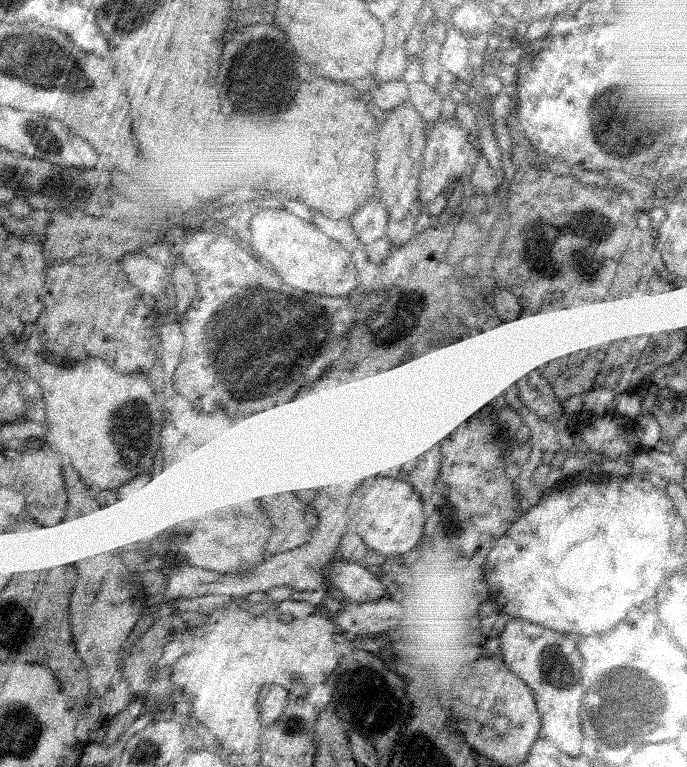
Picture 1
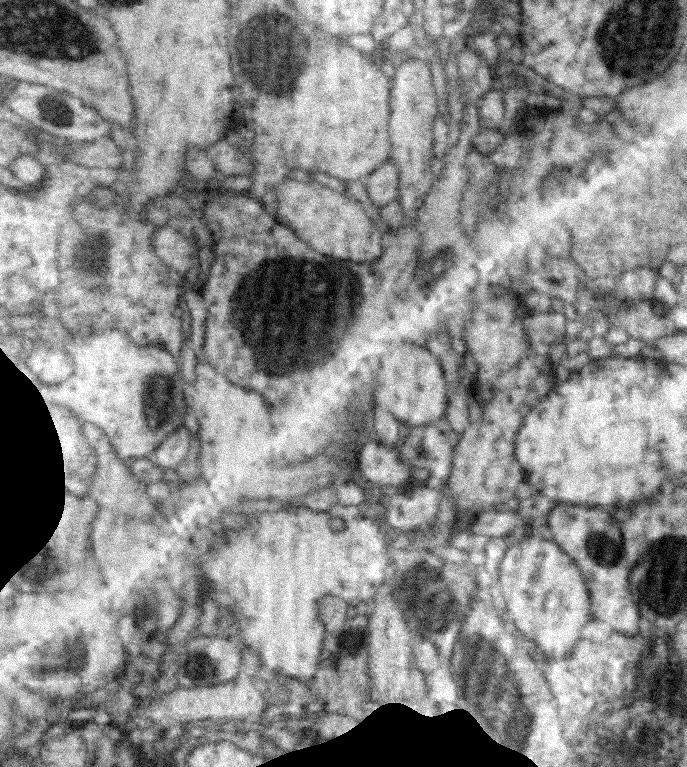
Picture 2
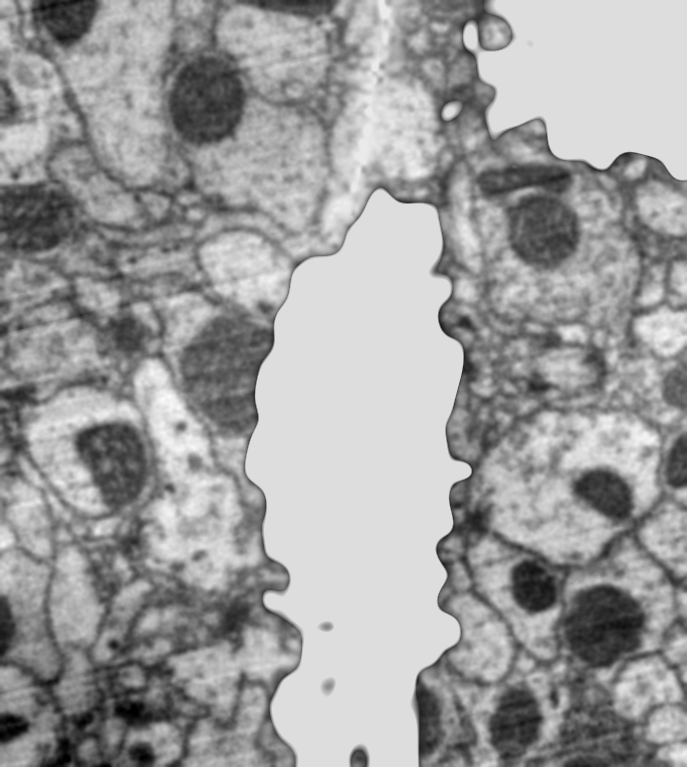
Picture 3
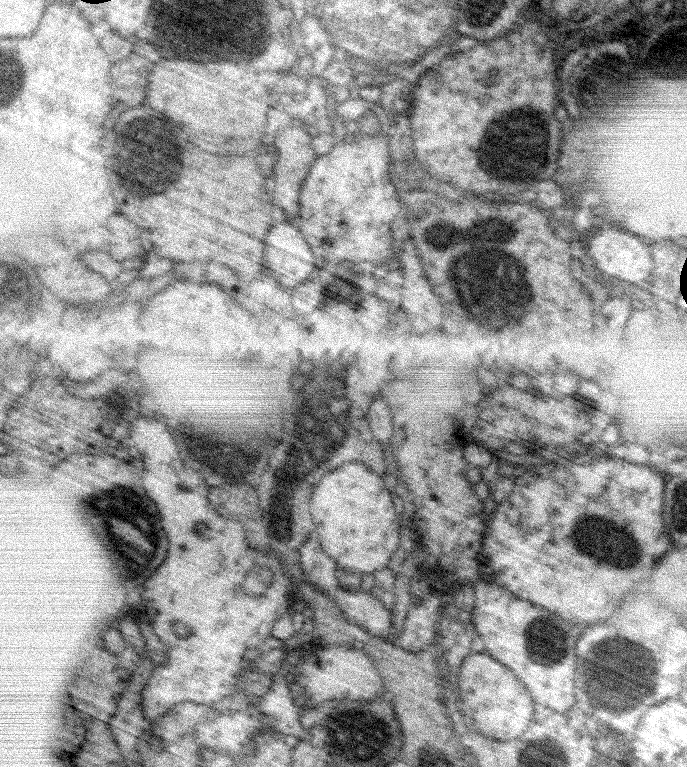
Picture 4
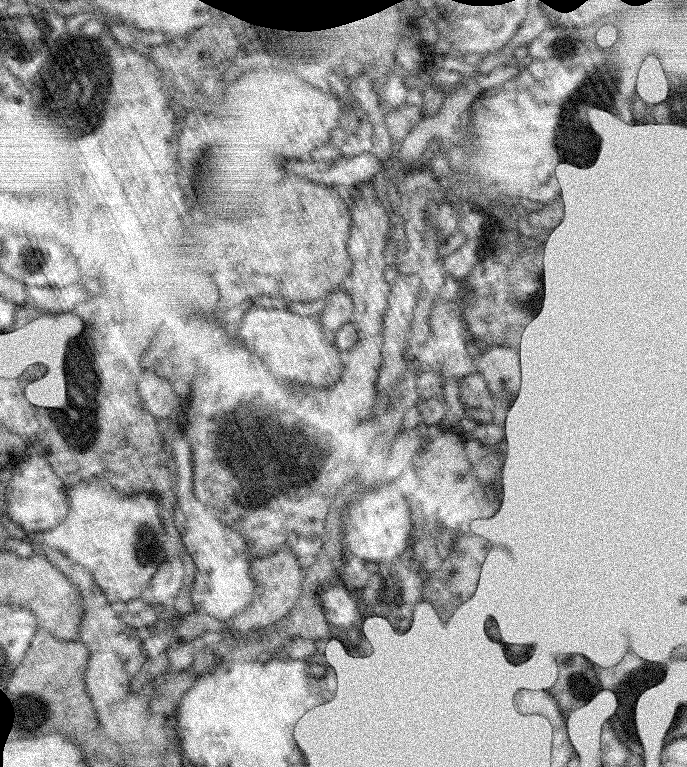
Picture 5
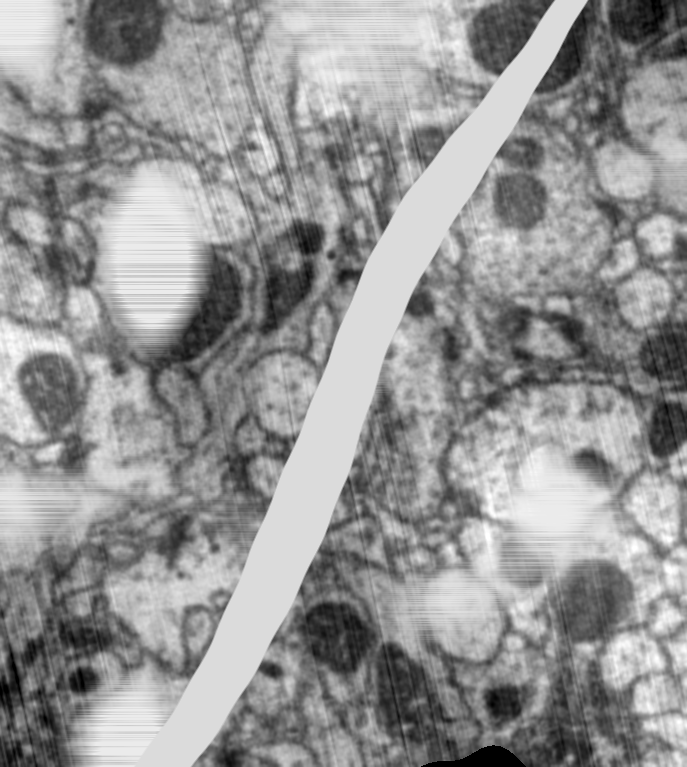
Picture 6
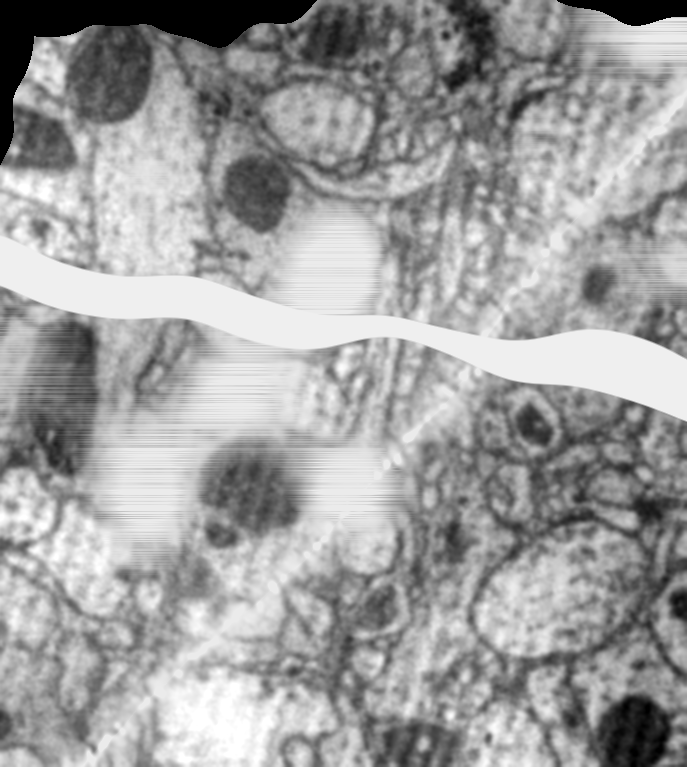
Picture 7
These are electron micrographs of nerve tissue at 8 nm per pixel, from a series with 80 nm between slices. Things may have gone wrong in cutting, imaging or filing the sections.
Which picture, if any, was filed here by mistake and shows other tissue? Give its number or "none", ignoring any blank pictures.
none

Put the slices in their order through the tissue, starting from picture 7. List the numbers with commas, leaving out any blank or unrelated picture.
7, 5, 2, 1, 6, 3, 4

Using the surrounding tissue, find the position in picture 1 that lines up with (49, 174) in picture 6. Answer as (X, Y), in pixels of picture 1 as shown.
(166, 220)

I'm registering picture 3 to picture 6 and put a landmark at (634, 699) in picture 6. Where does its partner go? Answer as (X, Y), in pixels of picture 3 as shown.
(647, 727)

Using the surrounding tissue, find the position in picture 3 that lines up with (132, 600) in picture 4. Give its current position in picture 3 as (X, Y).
(122, 532)

